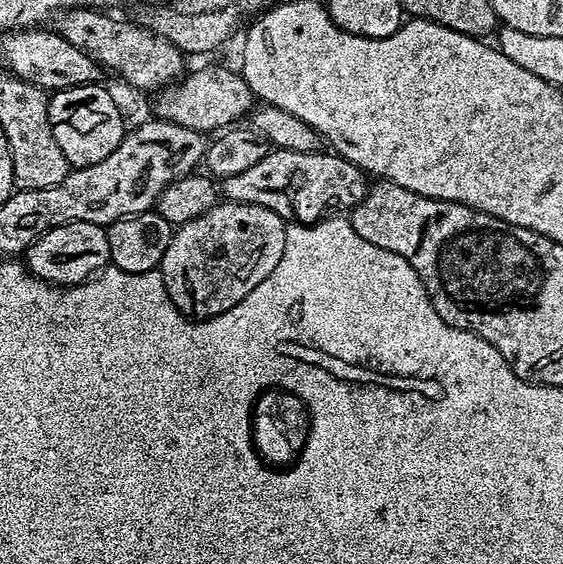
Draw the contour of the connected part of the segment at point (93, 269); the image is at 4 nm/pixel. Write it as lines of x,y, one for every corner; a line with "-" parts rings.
67,222
50,228
26,251
28,272
57,286
77,286
93,274
99,274
110,262
110,244
105,227
89,222

